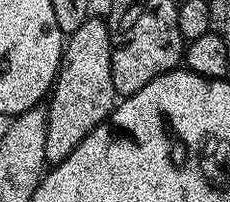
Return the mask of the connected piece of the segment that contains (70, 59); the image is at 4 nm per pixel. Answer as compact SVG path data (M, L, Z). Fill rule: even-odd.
M104 17L86 18L75 32L68 35L63 46L61 66L57 69L57 81L48 95L47 152L49 164L62 162L96 126L108 119L115 109L118 97L111 80L111 56L113 45L109 39L109 23Z

